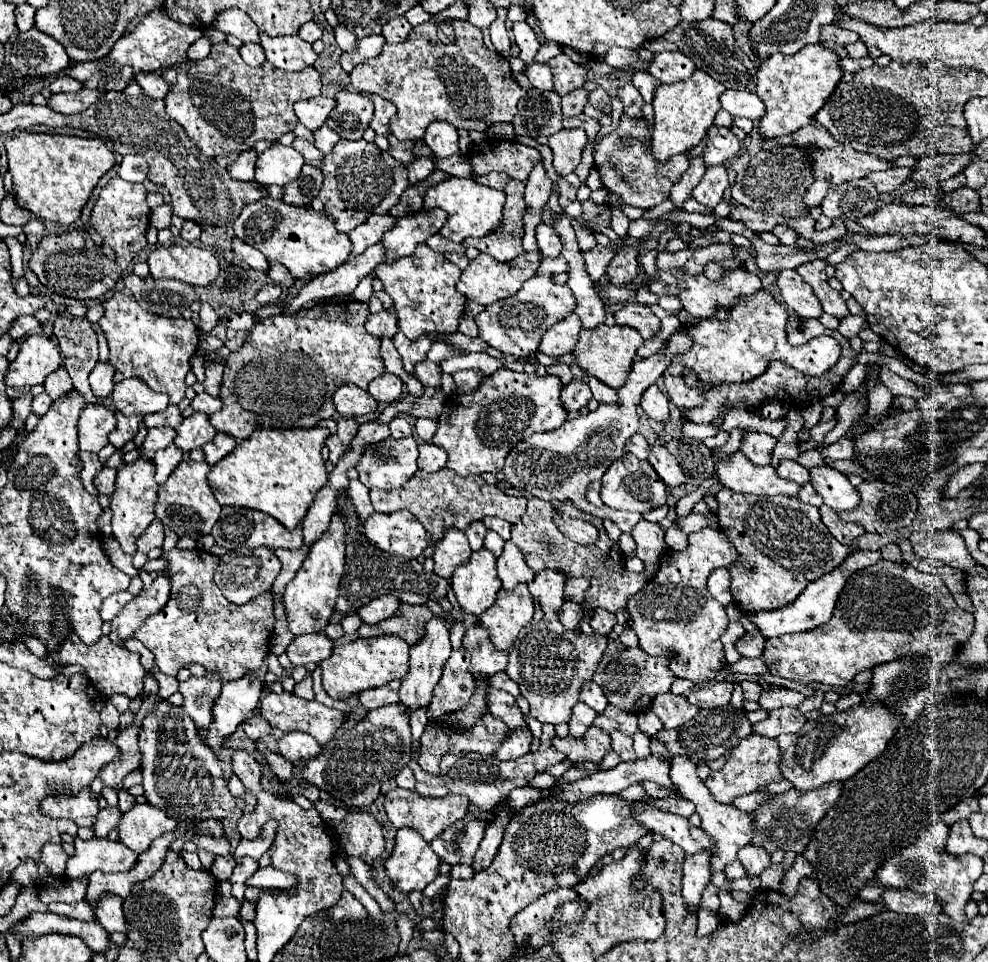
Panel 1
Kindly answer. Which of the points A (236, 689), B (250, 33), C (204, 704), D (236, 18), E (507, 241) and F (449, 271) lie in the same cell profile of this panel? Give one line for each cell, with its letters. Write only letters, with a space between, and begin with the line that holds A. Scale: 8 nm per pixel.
A
B D
C
E
F

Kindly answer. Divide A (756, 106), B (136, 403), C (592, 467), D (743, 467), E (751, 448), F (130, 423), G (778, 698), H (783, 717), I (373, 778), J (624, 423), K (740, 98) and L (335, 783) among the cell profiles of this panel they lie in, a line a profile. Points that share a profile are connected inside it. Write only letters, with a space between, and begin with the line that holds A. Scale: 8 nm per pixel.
A K
B
C J
D
E
F
G
H
I L

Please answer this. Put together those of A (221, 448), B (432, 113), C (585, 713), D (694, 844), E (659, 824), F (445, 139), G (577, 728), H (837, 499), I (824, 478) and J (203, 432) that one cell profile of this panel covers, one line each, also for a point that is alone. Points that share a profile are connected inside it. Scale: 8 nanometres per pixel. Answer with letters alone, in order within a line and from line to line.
A
B
C G
D E
F
H I
J

